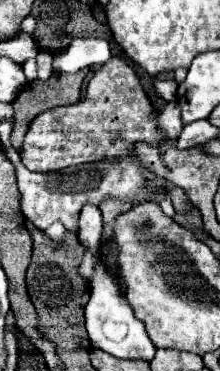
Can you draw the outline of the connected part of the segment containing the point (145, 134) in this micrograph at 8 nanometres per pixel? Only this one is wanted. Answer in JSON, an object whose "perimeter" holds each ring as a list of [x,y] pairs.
{"perimeter":[[[112,57],[90,79],[88,97],[84,101],[76,105],[50,109],[32,121],[26,133],[20,157],[28,171],[46,173],[46,171],[64,169],[70,165],[82,165],[92,161],[112,161],[126,155],[132,159],[132,163],[136,163],[142,169],[142,175],[146,177],[148,183],[154,183],[170,191],[176,213],[186,213],[192,205],[184,189],[172,185],[162,177],[156,177],[134,155],[134,145],[140,141],[152,147],[160,147],[164,141],[168,141],[168,137],[162,131],[158,131],[158,111],[148,101],[134,69],[124,59]]]}

